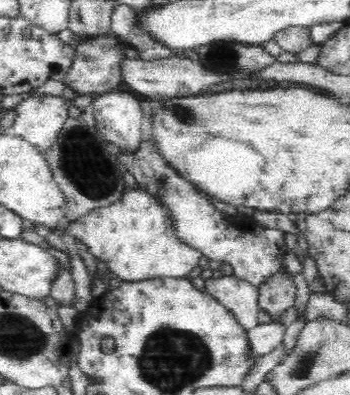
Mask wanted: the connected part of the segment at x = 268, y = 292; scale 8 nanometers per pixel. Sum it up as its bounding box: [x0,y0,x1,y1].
[257,269,297,318]

